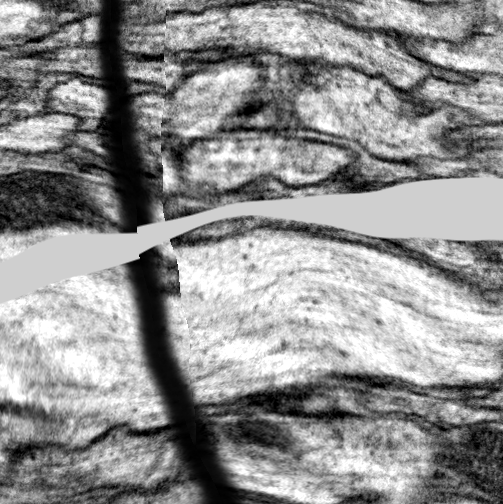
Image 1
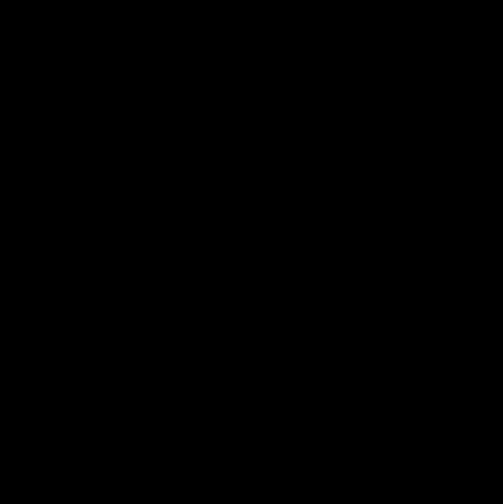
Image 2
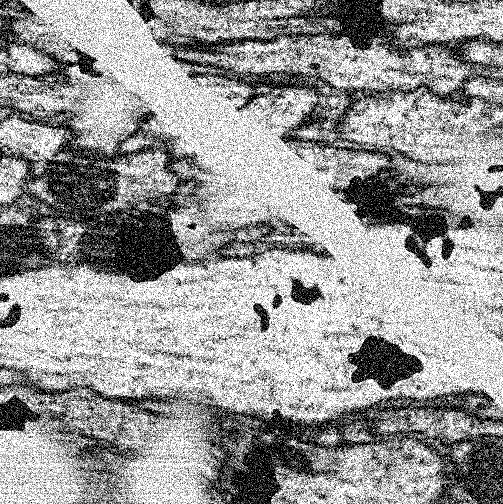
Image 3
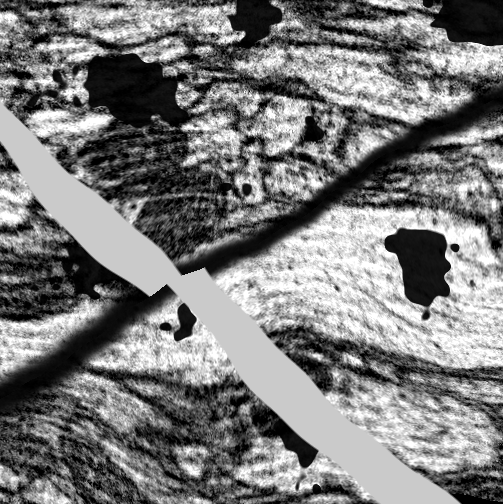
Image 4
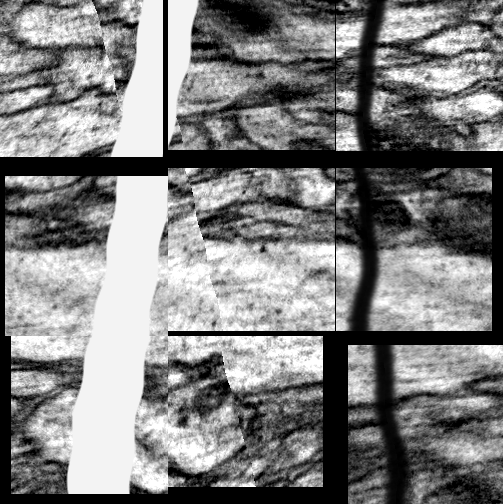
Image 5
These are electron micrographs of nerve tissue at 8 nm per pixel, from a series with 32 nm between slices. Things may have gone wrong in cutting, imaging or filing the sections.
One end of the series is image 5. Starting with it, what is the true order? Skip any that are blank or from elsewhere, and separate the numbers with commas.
5, 4, 3, 1

